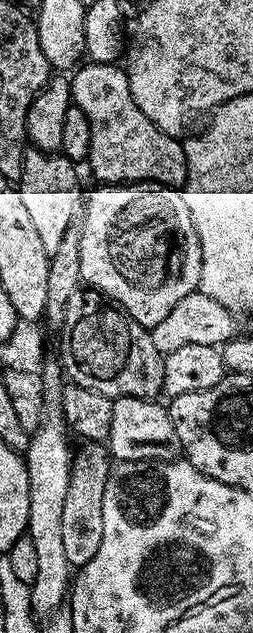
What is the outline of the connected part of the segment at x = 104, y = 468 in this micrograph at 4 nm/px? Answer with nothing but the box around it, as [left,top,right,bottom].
[61,442,111,568]

